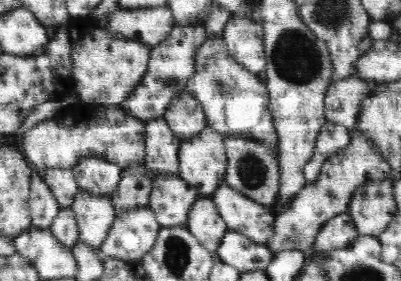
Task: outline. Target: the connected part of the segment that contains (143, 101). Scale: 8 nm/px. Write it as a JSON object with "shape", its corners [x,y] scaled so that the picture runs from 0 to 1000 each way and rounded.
{"shape":[[[436,85],[434,103],[424,110],[424,125],[409,146],[377,164],[377,199],[364,267],[354,274],[349,302],[329,331],[329,342],[294,381],[312,388],[314,399],[352,427],[404,420],[424,359],[446,335],[459,335],[466,310],[464,295],[489,260],[484,203],[489,203],[491,174],[514,146],[516,125],[509,89],[446,93]]]}

